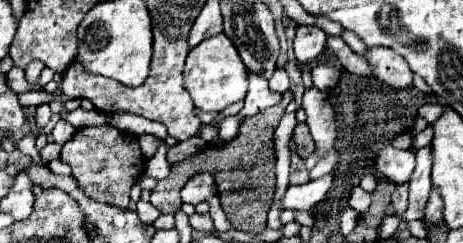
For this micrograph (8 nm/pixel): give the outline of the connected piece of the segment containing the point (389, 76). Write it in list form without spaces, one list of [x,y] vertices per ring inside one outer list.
[[[370,48],[368,58],[370,66],[374,66],[374,76],[386,82],[392,88],[412,88],[414,72],[410,70],[408,62],[390,48]]]

